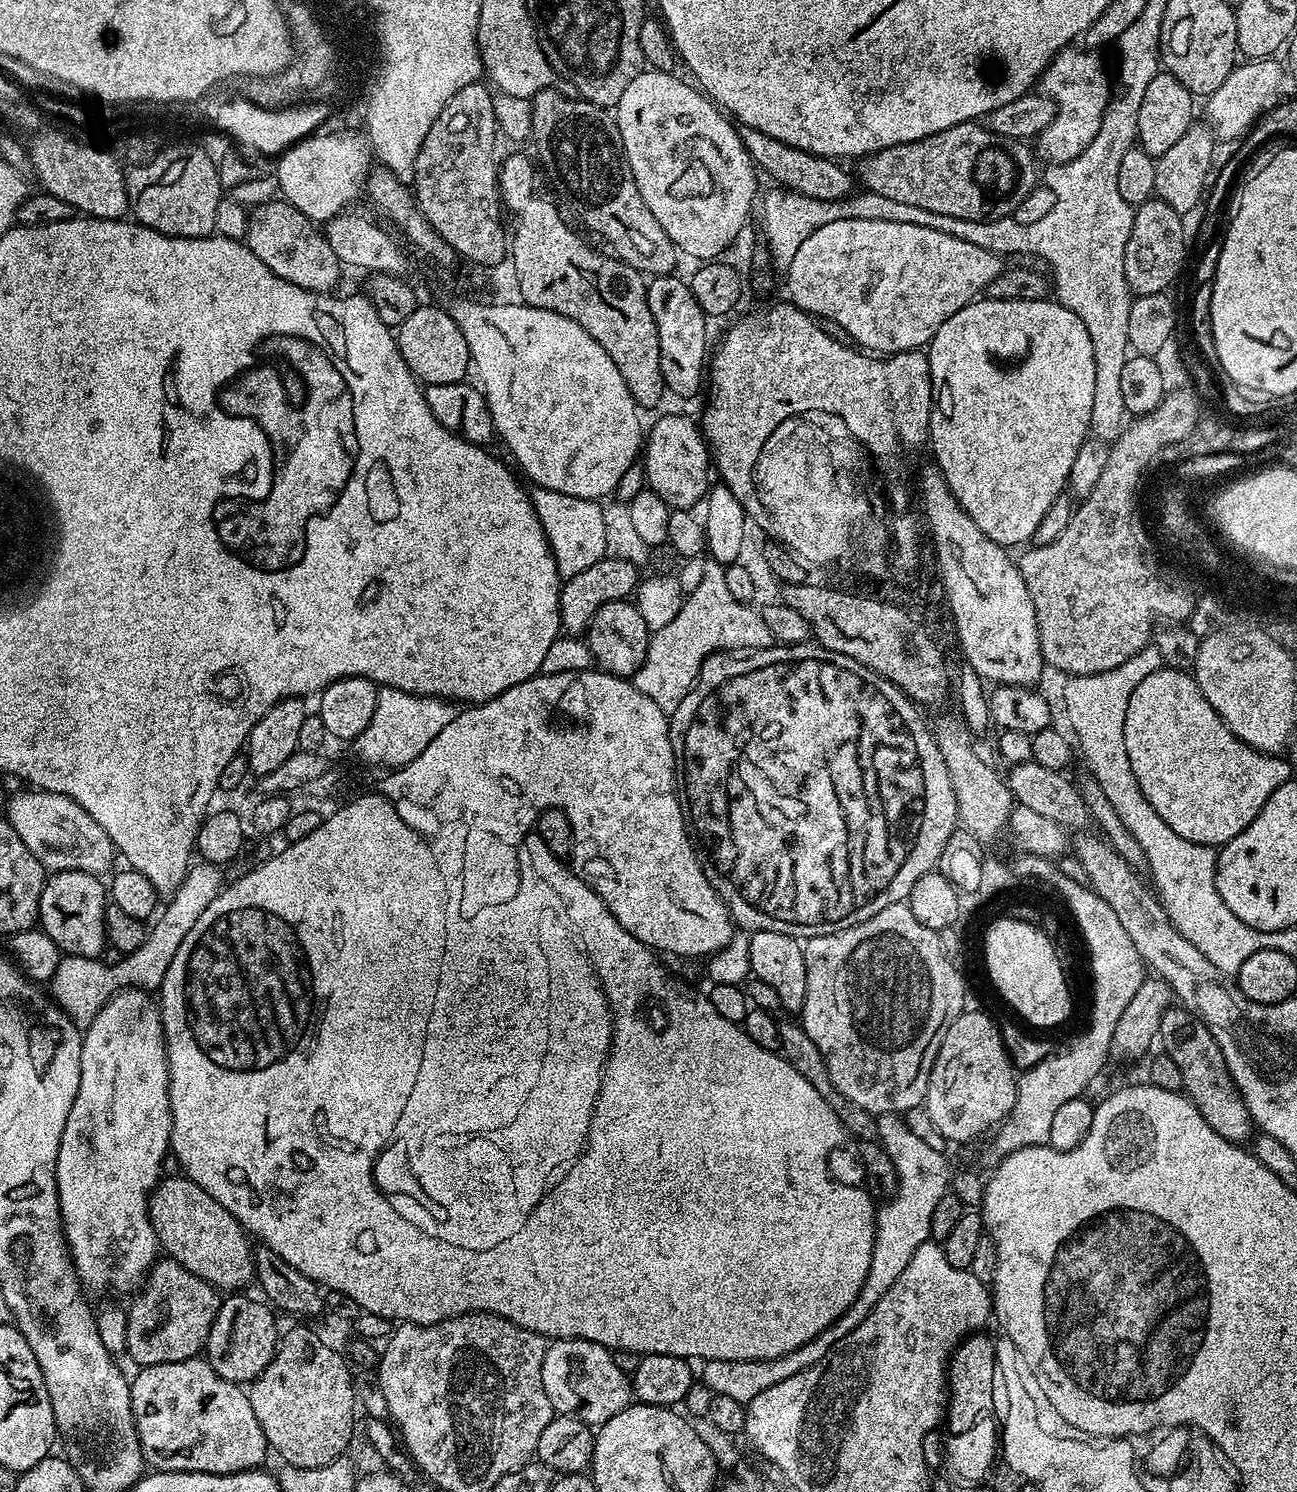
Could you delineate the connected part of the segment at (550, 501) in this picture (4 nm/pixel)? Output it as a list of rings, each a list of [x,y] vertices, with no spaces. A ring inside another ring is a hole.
[[[536,488],[531,497],[536,513],[544,526],[544,533],[548,545],[552,548],[552,557],[561,577],[582,574],[586,566],[592,565],[605,555],[608,525],[603,512],[598,509],[600,507],[589,504],[589,501],[558,494],[545,488]]]

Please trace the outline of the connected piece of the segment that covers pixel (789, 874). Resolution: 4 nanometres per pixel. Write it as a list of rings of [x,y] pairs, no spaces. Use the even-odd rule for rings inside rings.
[[[815,642],[762,648],[736,659],[740,658],[741,660],[734,661],[729,668],[724,668],[721,672],[709,667],[703,679],[697,683],[696,687],[689,690],[686,698],[682,698],[678,710],[670,713],[668,725],[676,759],[678,784],[682,789],[684,815],[696,855],[700,857],[700,868],[706,874],[710,886],[714,886],[720,901],[728,908],[733,921],[741,929],[752,932],[777,932],[787,936],[807,938],[834,934],[850,926],[858,926],[866,922],[866,918],[874,918],[878,910],[886,910],[886,906],[907,901],[910,890],[914,890],[914,882],[918,882],[922,874],[931,872],[937,867],[947,839],[958,827],[954,786],[950,786],[950,774],[946,770],[946,762],[942,762],[942,754],[938,754],[936,738],[932,735],[929,725],[927,723],[924,725],[924,720],[920,717],[919,710],[921,709],[904,695],[897,684],[891,684],[886,677],[862,666],[862,662],[854,662],[854,658],[846,658],[846,654],[838,654],[829,648],[822,648]],[[702,760],[732,760],[732,764],[724,770],[724,764],[718,762],[712,768],[708,766],[706,770],[706,764],[700,764]],[[816,826],[834,834],[830,838],[832,840],[836,838],[842,844],[840,846],[842,850],[838,850],[842,854],[844,854],[844,836],[846,836],[846,860],[848,860],[848,870],[852,874],[854,884],[852,884],[852,896],[838,898],[836,886],[832,884],[830,874],[828,874],[828,864],[818,864],[816,866],[818,874],[816,878],[814,874],[810,874],[810,882],[802,880],[806,872],[800,870],[798,888],[802,888],[802,906],[810,916],[808,918],[810,926],[802,928],[802,926],[796,926],[796,920],[792,924],[792,916],[796,910],[796,852],[802,852],[800,848],[802,848],[804,836],[816,834]]]

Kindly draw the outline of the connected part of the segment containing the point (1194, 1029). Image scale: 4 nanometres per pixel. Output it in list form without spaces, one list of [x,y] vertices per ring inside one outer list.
[[[1172,1006],[1160,1019],[1159,1035],[1162,1040],[1164,1036],[1163,1051],[1174,1058],[1174,1063],[1182,1073],[1183,1091],[1202,1114],[1204,1121],[1222,1138],[1244,1142],[1249,1135],[1248,1140],[1254,1132],[1252,1115],[1226,1066],[1226,1058],[1222,1058],[1218,1042],[1214,1042],[1214,1034],[1210,1034],[1206,1025],[1196,1019],[1187,1008]]]

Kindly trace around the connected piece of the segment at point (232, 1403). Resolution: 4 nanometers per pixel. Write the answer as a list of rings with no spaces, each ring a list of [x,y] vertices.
[[[193,1358],[141,1367],[137,1377],[130,1381],[130,1398],[140,1448],[153,1469],[229,1476],[259,1469],[263,1465],[260,1463],[270,1456],[268,1439],[262,1434],[262,1426],[258,1426],[258,1418],[254,1418],[254,1406],[250,1406],[247,1391],[237,1381],[219,1376],[207,1359]]]

